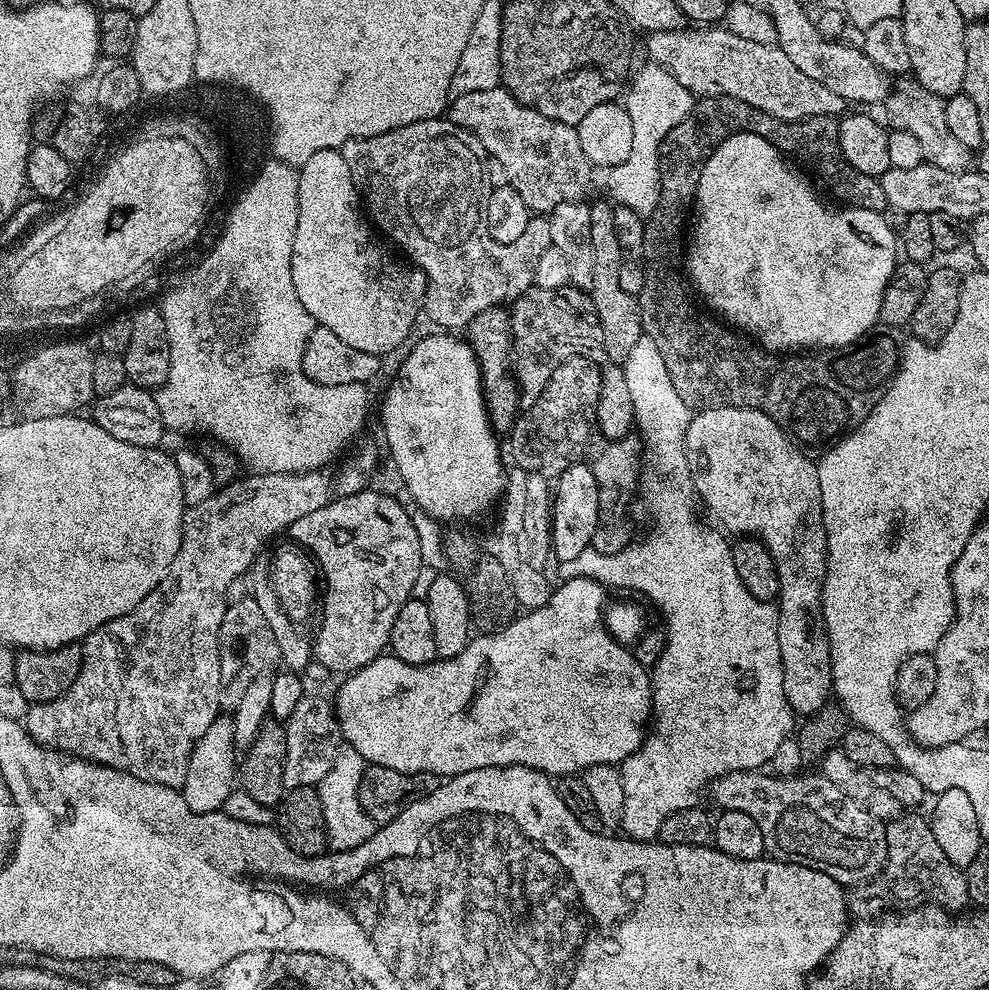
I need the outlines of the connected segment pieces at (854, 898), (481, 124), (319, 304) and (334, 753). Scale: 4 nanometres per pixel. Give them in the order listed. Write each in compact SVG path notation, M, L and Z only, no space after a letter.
M901 814L886 824L886 846L888 847L887 862L879 876L865 885L855 885L847 891L845 900L849 915L856 920L872 920L882 916L887 910L907 910L913 907L921 907L926 903L948 909L956 914L969 907L968 878L965 869L954 866L942 846L938 846L938 838L934 838L932 825L920 814Z
M501 86L490 90L474 90L470 94L457 96L449 103L446 118L451 124L457 124L473 132L478 142L482 142L485 153L492 160L502 162L508 183L514 190L518 190L518 194L522 194L526 206L532 209L533 213L547 214L562 206L562 202L574 202L587 197L588 183L592 180L594 166L582 151L582 142L578 142L575 127L548 118L529 105L524 105L512 96L507 88Z
M334 148L318 150L318 154L310 154L310 158L306 158L306 162L299 165L298 171L300 173L298 178L298 230L294 230L294 250L292 251L292 277L294 278L294 290L298 290L298 299L301 300L302 306L306 306L306 310L310 310L310 314L316 319L319 327L338 334L338 338L342 338L342 342L346 342L346 346L354 346L354 350L366 350L375 356L394 351L411 334L416 319L422 316L428 279L424 277L424 272L420 268L403 259L395 260L388 253L389 245L378 235L377 229L370 223L369 217L362 207L362 197L358 191L356 177L353 176L343 151Z
M305 694L294 706L284 724L286 730L286 770L282 770L285 789L316 788L326 774L330 774L330 766L334 766L334 758L340 756L342 737L340 723L336 717L333 701L324 696Z

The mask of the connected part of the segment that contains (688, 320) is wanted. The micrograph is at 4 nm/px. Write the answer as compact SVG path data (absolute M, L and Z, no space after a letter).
M713 96L697 99L692 105L690 114L682 118L682 122L678 122L678 126L674 126L670 134L666 134L660 147L660 197L656 208L644 220L645 282L638 295L644 336L650 342L654 342L654 346L658 346L658 354L662 354L662 362L666 362L666 370L670 370L672 375L674 390L678 390L678 398L682 398L682 402L686 402L689 408L703 410L717 408L723 404L753 408L766 414L801 445L828 446L837 438L859 428L868 413L884 397L885 389L900 367L902 344L892 337L895 336L893 329L876 326L867 338L848 344L844 348L826 348L813 351L811 354L777 355L775 352L769 352L767 348L761 348L751 339L745 338L739 331L725 326L719 319L711 315L703 316L696 309L696 304L692 301L693 293L682 271L686 264L686 229L690 224L690 213L696 202L698 182L702 178L702 170L706 162L712 157L717 146L739 132L761 133L779 152L783 152L785 157L803 166L813 177L816 175L840 199L837 201L843 202L847 207L874 210L881 214L889 211L886 194L882 191L882 182L870 174L862 174L862 170L854 170L854 166L846 162L846 154L842 154L840 145L840 120L837 117L815 116L809 120L786 122L782 118L776 118L774 114L759 112L757 108L738 98Z

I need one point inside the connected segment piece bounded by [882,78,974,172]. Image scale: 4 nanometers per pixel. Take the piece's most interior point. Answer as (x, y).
(910, 107)

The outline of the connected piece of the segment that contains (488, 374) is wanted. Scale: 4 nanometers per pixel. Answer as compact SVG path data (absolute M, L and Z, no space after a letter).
M501 306L482 310L478 318L468 323L466 339L471 344L476 361L480 364L480 377L484 383L484 399L488 405L488 418L497 433L507 433L516 422L521 407L520 390L513 376L512 334L509 309Z

